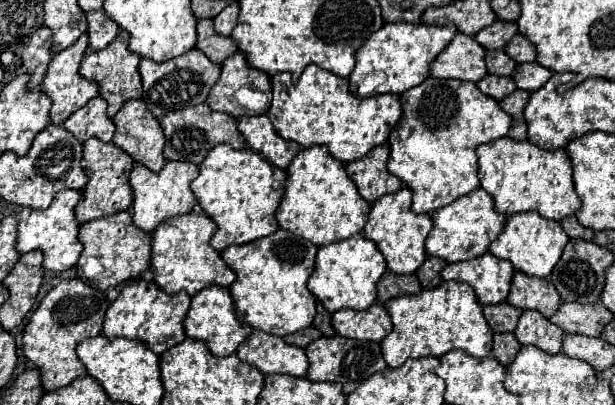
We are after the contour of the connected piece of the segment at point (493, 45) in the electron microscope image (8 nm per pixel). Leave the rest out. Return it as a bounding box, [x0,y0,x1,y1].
[474,21,518,49]

